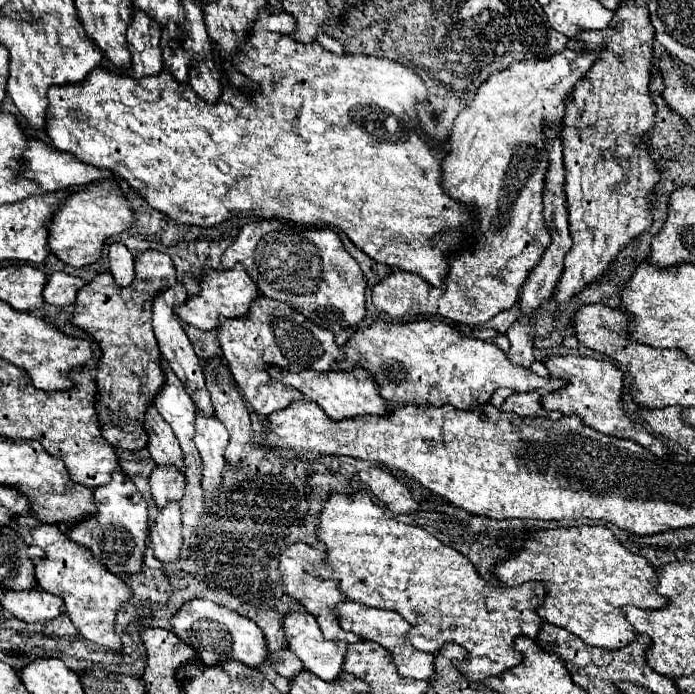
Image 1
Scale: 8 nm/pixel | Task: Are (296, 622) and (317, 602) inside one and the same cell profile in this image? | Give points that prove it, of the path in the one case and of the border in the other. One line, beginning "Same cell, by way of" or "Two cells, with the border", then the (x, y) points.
Two cells, with the border (305, 611), (315, 617), (323, 635), (328, 640), (341, 640), (348, 644)

